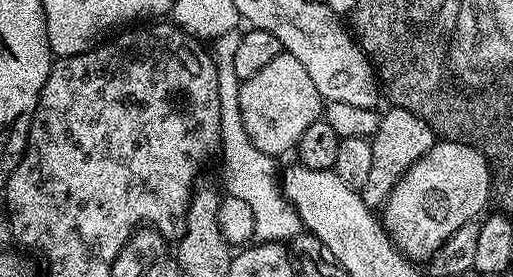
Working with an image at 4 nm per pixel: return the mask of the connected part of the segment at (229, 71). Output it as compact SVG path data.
M228 32L218 36L211 44L213 65L217 67L219 82L219 118L221 119L221 176L225 179L224 191L235 198L243 198L247 206L251 206L251 214L255 218L254 237L261 242L292 242L302 235L303 225L296 209L283 191L279 179L278 161L274 157L263 154L247 138L243 126L243 114L239 110L239 90L242 80L235 74L235 53L238 52L242 33Z

